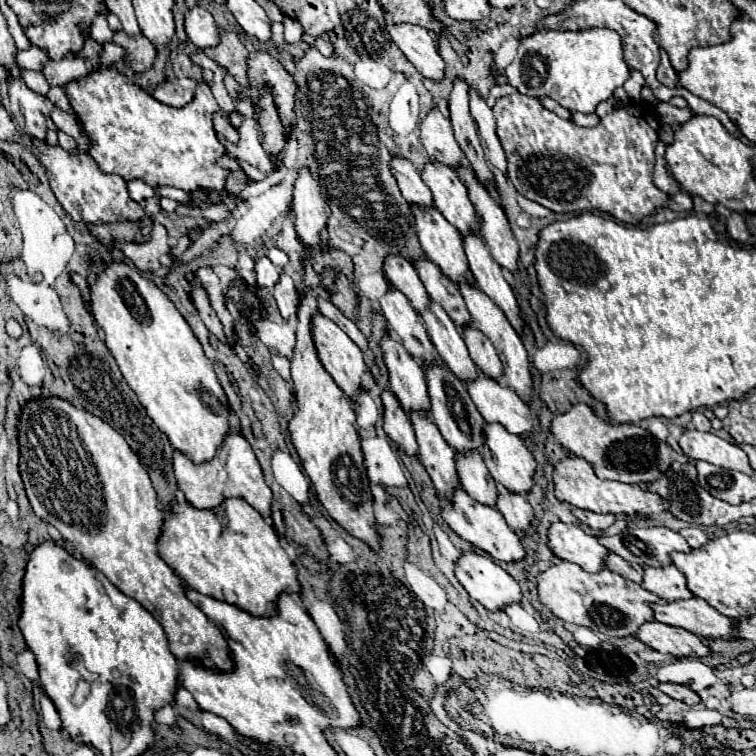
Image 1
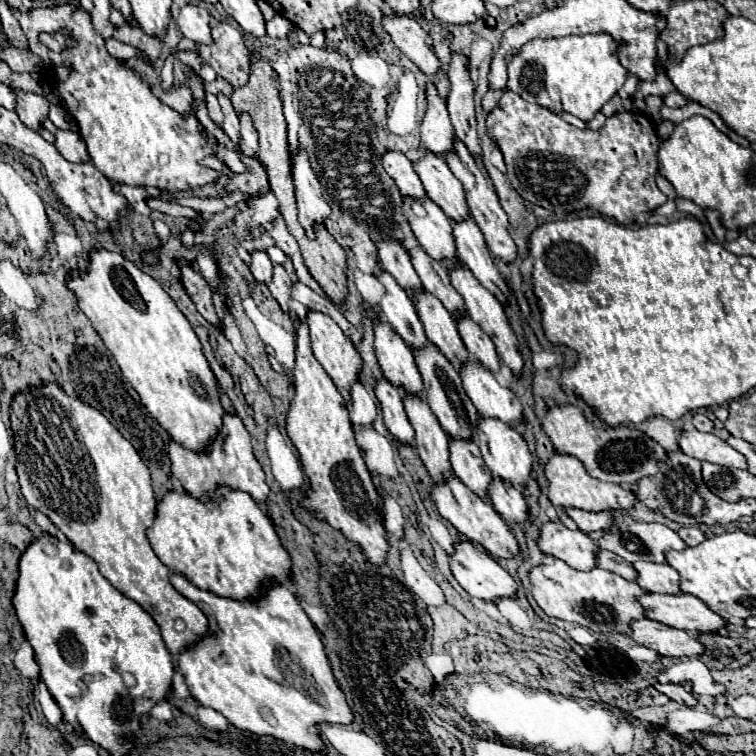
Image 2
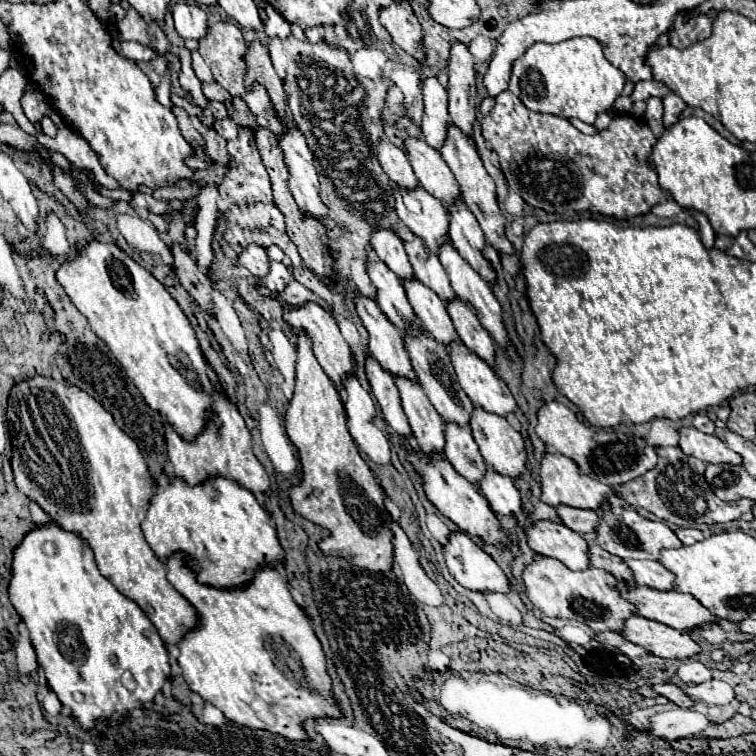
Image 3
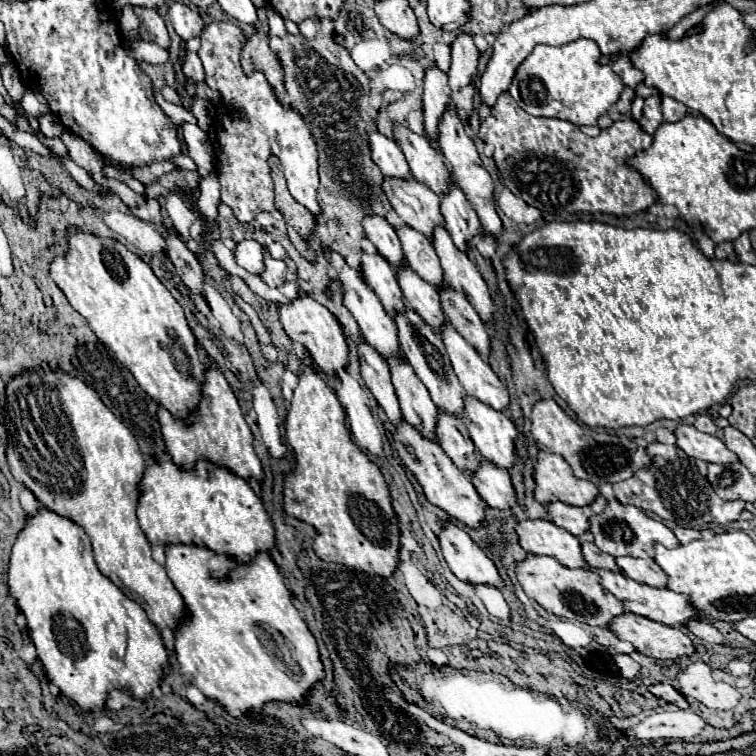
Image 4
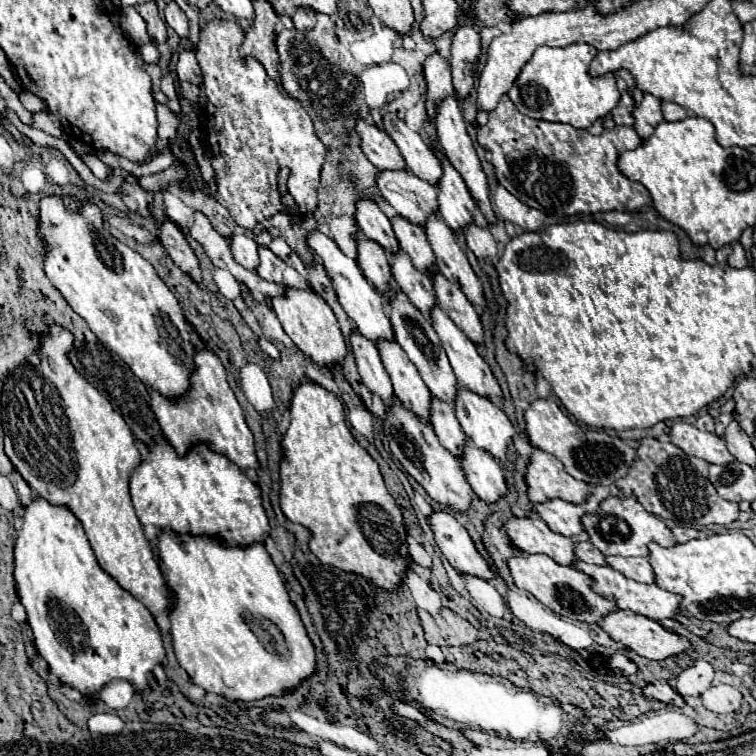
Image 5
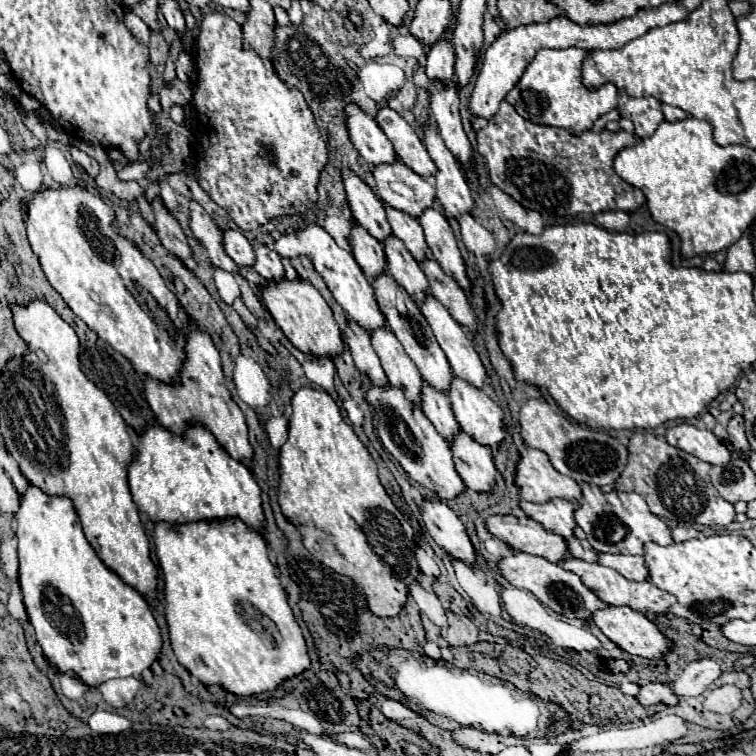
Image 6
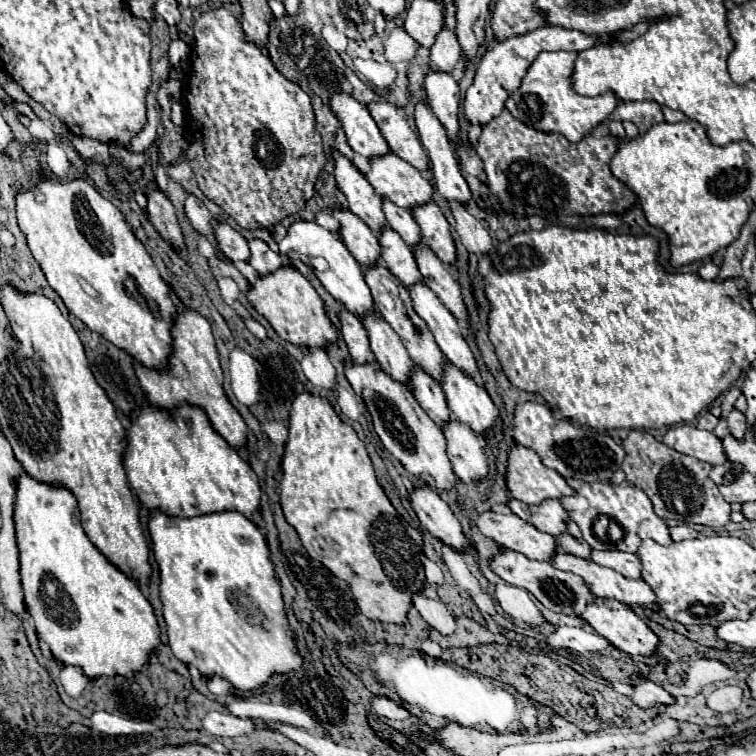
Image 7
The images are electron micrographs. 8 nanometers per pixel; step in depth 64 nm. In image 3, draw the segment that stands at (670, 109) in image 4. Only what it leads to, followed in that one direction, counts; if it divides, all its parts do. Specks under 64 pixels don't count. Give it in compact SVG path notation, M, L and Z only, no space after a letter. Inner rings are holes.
M670 92L668 96L664 96L662 102L664 110L663 124L665 128L669 128L680 120L686 104L684 104L684 100L680 100L680 98L678 98L676 94L672 94L672 92Z

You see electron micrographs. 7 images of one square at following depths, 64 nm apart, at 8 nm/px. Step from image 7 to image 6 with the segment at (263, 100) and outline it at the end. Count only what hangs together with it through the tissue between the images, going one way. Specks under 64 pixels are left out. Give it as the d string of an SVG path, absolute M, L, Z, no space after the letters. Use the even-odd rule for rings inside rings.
M212 12L202 18L194 62L196 82L192 106L200 116L204 132L208 132L206 138L198 138L194 164L200 188L220 204L242 230L256 230L274 218L310 210L318 198L316 184L328 162L328 150L302 92L282 82L254 50L244 50L242 26L222 12Z

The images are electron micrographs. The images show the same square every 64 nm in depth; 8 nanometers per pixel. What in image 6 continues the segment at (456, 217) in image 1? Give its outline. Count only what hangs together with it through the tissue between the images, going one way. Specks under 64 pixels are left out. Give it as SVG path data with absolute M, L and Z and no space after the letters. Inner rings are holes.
M380 106L374 118L376 118L378 126L384 130L384 134L388 136L388 140L392 142L396 156L406 166L410 166L420 176L436 174L436 166L432 162L432 158L428 156L422 140L418 138L414 128L396 110L392 110L388 106Z

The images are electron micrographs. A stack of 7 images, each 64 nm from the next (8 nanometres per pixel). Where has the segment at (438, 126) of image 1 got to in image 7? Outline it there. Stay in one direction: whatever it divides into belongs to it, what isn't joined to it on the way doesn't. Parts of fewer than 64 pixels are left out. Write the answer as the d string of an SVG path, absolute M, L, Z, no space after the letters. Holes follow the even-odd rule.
M444 24L440 34L436 36L434 46L430 48L430 68L452 72L452 68L456 66L460 58L462 58L462 48L456 36L456 30Z

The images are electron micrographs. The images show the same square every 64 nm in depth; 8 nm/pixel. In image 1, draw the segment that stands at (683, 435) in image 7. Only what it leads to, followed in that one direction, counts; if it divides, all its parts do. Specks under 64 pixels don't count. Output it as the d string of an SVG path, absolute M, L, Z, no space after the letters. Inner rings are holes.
M684 430L680 436L680 448L684 450L684 454L688 458L706 460L710 464L754 476L754 472L748 464L748 456L738 446L722 440L716 434L698 432L698 430Z

